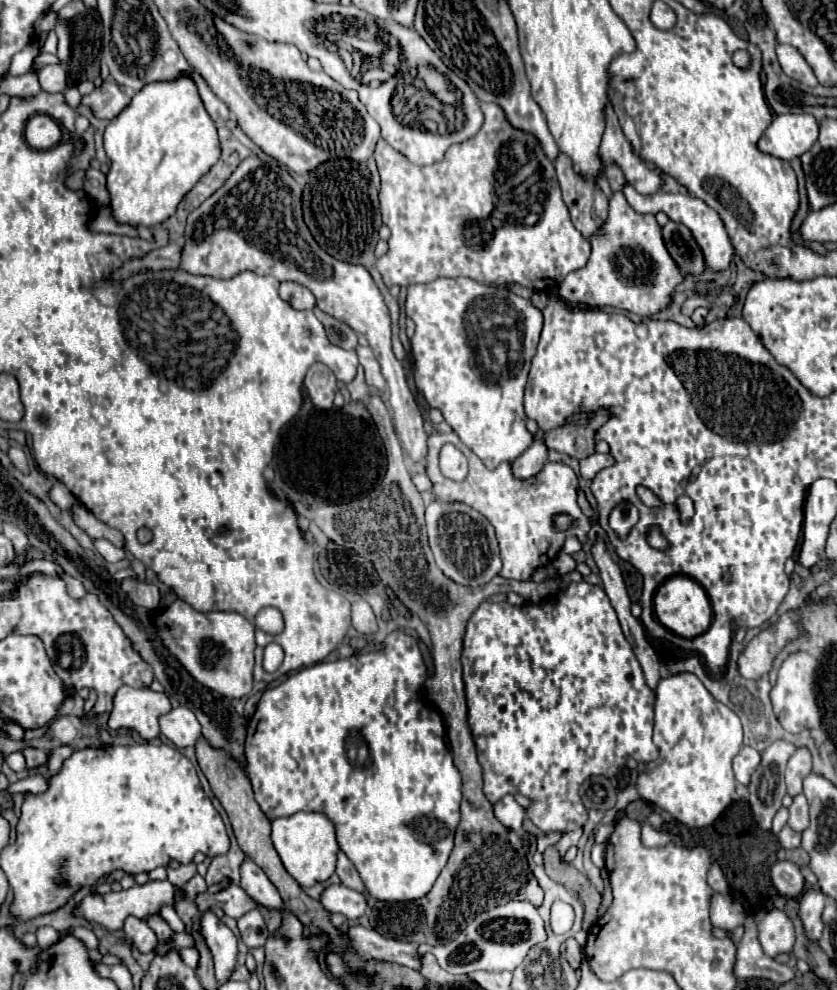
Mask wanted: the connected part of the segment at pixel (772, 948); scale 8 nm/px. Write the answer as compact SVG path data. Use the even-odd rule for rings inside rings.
M770 910L770 912L758 912L756 916L758 928L762 930L760 934L760 944L768 956L778 956L778 954L788 954L792 952L794 946L794 924L790 918L780 912L780 910Z

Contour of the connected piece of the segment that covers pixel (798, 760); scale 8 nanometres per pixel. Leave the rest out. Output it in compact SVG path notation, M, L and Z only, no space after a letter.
M798 748L796 754L790 758L788 768L786 768L786 788L788 794L794 798L796 794L802 792L802 780L812 772L812 756L806 748Z

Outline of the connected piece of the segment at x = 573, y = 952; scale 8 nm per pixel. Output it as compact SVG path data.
M574 938L566 940L566 959L574 970L579 969L585 959L583 948Z

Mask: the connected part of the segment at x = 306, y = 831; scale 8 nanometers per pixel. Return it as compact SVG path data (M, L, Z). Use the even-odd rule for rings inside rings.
M298 812L288 818L272 820L272 842L286 866L288 874L300 886L314 886L316 882L326 882L334 874L336 854L340 848L336 842L334 824L324 814Z

